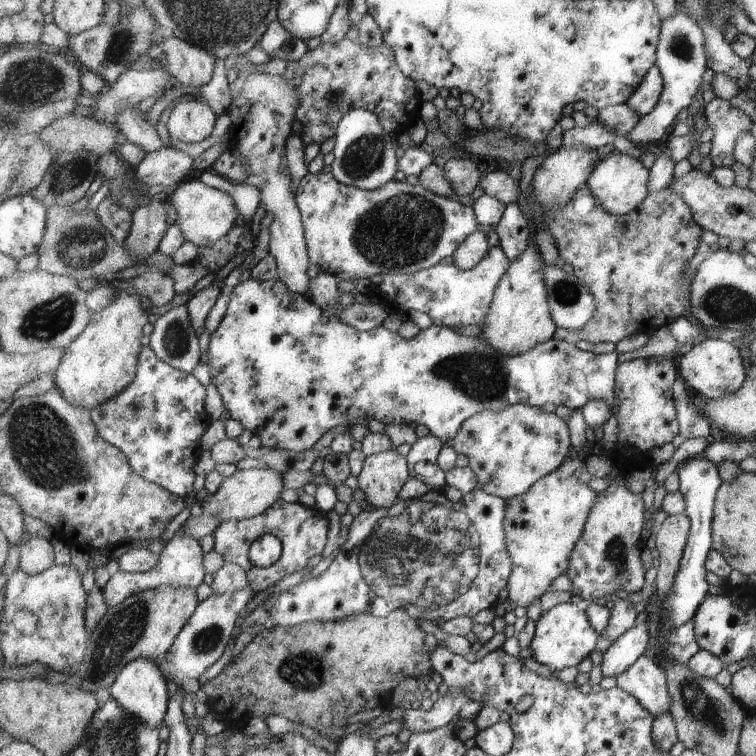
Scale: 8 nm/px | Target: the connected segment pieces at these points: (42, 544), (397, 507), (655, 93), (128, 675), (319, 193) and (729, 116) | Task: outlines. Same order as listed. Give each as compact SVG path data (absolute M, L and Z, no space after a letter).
M32 536L19 546L19 568L30 575L45 572L55 564L55 548L49 539Z
M479 488L470 493L462 495L459 501L451 502L443 490L429 490L425 496L421 496L416 501L397 501L390 509L375 509L365 507L364 511L356 516L348 531L348 538L340 549L339 554L328 566L327 570L307 580L295 585L291 590L284 592L277 597L267 600L266 606L271 613L271 620L277 626L292 627L304 625L308 622L319 621L336 621L343 619L351 619L358 614L371 613L376 617L386 617L391 614L396 608L406 608L410 610L419 620L427 619L431 622L435 620L453 620L457 616L468 616L473 618L475 614L479 614L481 610L487 608L494 609L499 604L499 596L501 592L508 588L511 573L513 572L514 562L506 545L506 510L509 507L508 502L503 497L496 497L491 493L485 492Z
M655 65L647 73L642 86L634 92L634 95L626 102L635 112L638 112L641 117L647 116L655 110L659 104L660 96L664 91L664 78L659 67Z
M146 658L135 659L123 668L118 679L110 688L112 698L150 729L160 729L166 724L168 702L170 701L169 690L167 690L168 680L158 665L158 662Z
M331 172L309 173L297 184L296 200L306 229L310 263L317 264L321 272L332 274L339 280L371 280L375 275L411 274L434 267L447 256L453 257L463 242L479 228L473 206L465 206L459 198L435 194L421 184L412 185L394 179L381 188L366 191L339 182Z
M717 96L705 104L704 112L708 126L713 130L713 137L710 141L712 148L709 153L713 167L732 167L737 162L734 152L738 140L753 130L753 120L739 108L731 106L729 100L723 100Z

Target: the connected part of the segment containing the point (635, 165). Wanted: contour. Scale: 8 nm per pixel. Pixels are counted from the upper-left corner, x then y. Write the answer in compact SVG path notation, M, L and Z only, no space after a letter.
M614 151L598 162L598 166L595 167L586 184L607 212L625 216L634 211L649 196L649 177L650 169L645 168L641 160Z

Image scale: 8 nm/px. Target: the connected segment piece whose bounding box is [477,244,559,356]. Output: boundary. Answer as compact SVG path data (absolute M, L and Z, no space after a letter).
M530 244L529 248L510 264L510 270L498 284L490 314L486 316L484 327L477 337L485 339L493 348L507 356L525 354L538 344L554 338L559 328L551 314L543 267L545 264L537 245Z

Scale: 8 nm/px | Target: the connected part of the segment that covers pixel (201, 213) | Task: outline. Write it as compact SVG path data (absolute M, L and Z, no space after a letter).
M187 178L172 192L168 200L177 212L175 224L182 228L187 241L194 242L200 248L211 246L229 234L240 215L234 198L228 192L206 185L200 178Z

